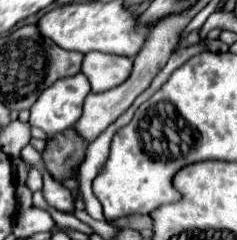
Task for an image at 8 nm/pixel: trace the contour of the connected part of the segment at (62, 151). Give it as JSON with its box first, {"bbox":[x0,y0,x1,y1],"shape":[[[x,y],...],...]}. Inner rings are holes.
{"bbox":[42,129,88,181],"shape":[[[74,129],[62,131],[60,135],[54,135],[46,141],[42,165],[56,181],[64,181],[72,177],[74,169],[84,161],[86,147],[88,143],[80,139],[80,135]]]}

